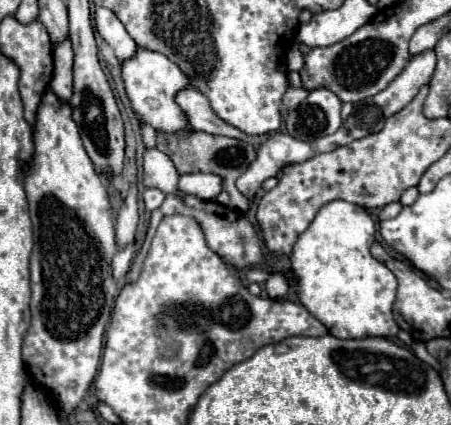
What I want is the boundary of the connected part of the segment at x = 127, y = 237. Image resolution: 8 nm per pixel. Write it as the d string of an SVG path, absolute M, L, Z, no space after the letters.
M132 186L128 190L128 196L122 202L120 212L118 212L118 220L116 220L116 242L118 242L120 248L124 248L128 242L134 240L134 232L136 232L136 226L138 226L136 196L138 196L138 190L136 190L136 186Z

